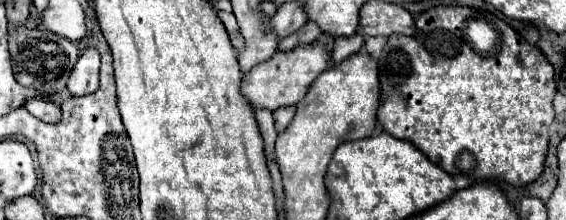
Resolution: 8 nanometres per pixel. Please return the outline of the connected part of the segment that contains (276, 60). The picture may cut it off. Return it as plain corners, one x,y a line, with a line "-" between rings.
305,44
289,52
275,52
267,62
253,66
249,72
243,74
241,90
253,108
269,108
273,112
281,106
291,106
301,102
311,82
329,68
333,68
333,58
327,52
327,48
321,44

